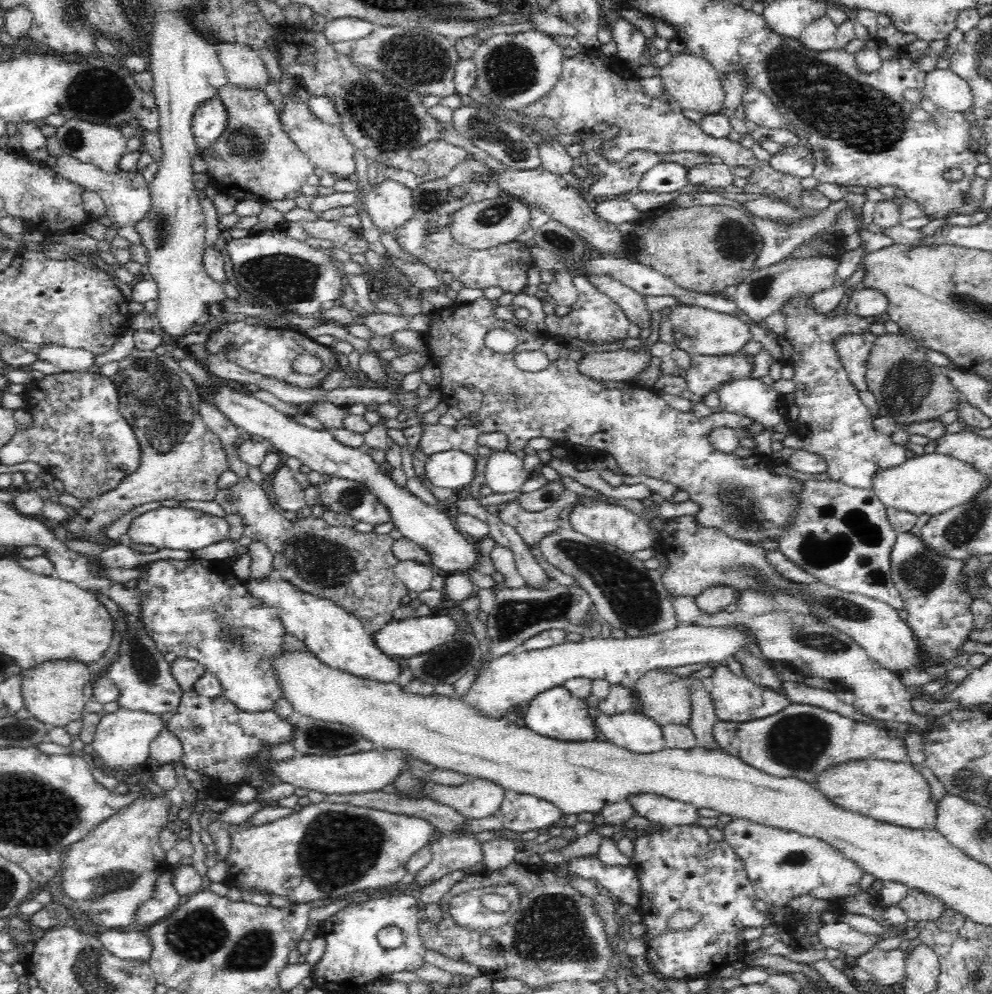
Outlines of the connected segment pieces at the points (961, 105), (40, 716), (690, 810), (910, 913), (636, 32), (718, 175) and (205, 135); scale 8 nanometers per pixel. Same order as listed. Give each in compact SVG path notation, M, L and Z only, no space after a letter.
M935 67L927 72L922 93L950 112L963 113L973 105L973 92L968 81L950 69Z
M75 660L44 662L30 670L23 671L22 697L26 710L38 723L50 731L56 727L66 727L70 722L81 720L86 698L83 690L90 678L90 667Z
M638 791L626 795L624 801L636 815L651 822L666 824L668 827L696 825L696 820L700 818L698 808L693 804L650 793L650 791L647 793Z
M909 889L904 900L900 901L899 907L904 909L908 920L912 922L937 919L946 909L939 898L914 889Z
M618 16L613 21L613 40L617 42L618 58L623 59L630 70L635 71L643 62L646 36L642 30Z
M705 162L687 167L687 179L694 186L726 187L732 184L732 168L722 163Z
M217 96L200 105L192 120L192 132L198 148L212 146L222 134L226 121L225 106Z

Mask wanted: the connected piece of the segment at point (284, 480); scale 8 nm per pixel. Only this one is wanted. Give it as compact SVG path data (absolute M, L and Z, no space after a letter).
M285 464L276 471L272 488L283 511L290 510L296 513L305 505L305 490L294 478L294 471Z

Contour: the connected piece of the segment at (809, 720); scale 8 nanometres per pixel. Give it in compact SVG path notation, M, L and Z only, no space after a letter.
M792 703L766 718L760 718L749 722L719 721L712 728L712 735L716 745L727 754L740 758L749 766L754 766L768 774L777 777L794 777L800 780L812 782L815 774L838 762L848 760L864 760L864 758L876 758L880 760L892 760L893 762L908 763L908 748L904 749L902 740L896 739L890 731L878 729L862 722L856 722L840 714L809 706L806 704Z

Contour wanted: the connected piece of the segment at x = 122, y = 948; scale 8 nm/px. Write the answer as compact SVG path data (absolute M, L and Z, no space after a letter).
M145 929L136 932L118 932L106 930L106 934L98 936L102 944L118 958L124 960L145 961L149 963L152 956L152 941Z

